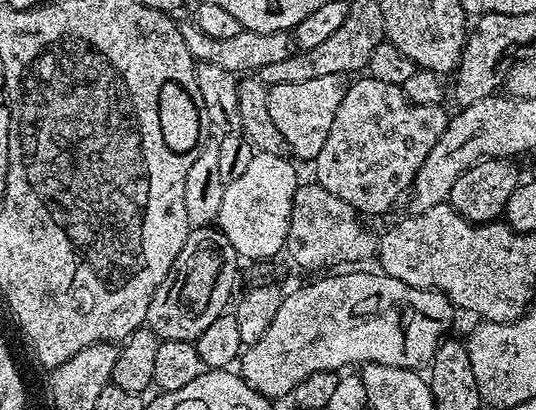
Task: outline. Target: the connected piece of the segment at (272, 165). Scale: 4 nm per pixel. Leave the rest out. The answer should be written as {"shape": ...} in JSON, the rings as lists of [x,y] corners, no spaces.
{"shape":[[[256,152],[250,166],[224,189],[216,226],[242,259],[267,259],[284,250],[291,203],[299,184],[296,169],[286,156]]]}

